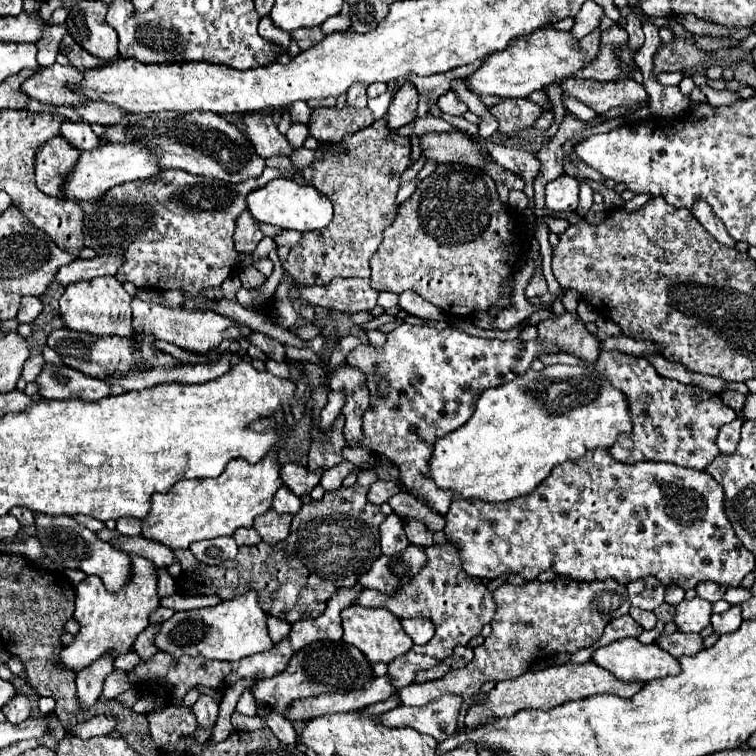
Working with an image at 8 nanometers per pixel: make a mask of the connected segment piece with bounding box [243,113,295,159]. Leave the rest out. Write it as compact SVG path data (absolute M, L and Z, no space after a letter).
M247 113L245 115L245 131L255 147L255 151L267 159L275 155L285 155L291 157L295 153L295 147L289 145L287 137L277 131L277 125L269 115L261 113Z

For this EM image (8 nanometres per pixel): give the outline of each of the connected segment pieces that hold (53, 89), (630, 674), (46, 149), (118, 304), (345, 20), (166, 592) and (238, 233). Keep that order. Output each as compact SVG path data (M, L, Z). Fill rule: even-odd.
M51 65L43 67L35 75L27 77L21 85L23 93L29 97L43 101L43 103L53 103L53 105L75 105L75 103L85 103L85 95L71 91L67 83L77 83L81 79L81 71L73 65Z
M619 639L607 647L599 647L593 653L593 663L601 665L603 669L611 671L617 679L621 681L639 681L639 683L647 683L651 679L657 677L665 677L665 675L679 675L679 661L675 657L671 657L667 651L659 649L655 643L653 645L643 645L637 639Z
M61 135L43 143L35 157L37 187L51 197L65 199L59 193L61 193L63 177L71 171L71 167L75 165L75 159L79 159L79 149L75 149L73 145L67 145L67 141L63 141Z
M111 275L67 285L65 293L59 299L59 305L61 305L61 321L71 331L91 333L93 337L103 337L103 335L131 337L131 333L133 333L133 329L131 329L131 295Z
M333 15L333 17L329 17L329 19L321 25L321 29L323 29L323 33L325 33L325 35L329 35L329 33L335 33L335 31L347 31L347 29L349 29L349 25L351 25L349 17Z
M157 569L157 575L159 575L159 585L157 585L157 591L159 591L159 597L169 597L177 591L175 587L175 579L169 577L167 569Z
M245 211L239 217L239 221L237 221L237 229L235 229L235 249L239 253L253 253L255 247L257 247L257 243L261 239L263 239L263 233L255 225L251 213Z

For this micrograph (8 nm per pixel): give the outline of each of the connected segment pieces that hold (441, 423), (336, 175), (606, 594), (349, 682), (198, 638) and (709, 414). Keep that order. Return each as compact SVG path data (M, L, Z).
M403 323L397 329L387 333L387 341L383 347L359 345L345 359L347 365L355 365L365 375L379 375L381 381L389 383L387 395L381 397L379 393L375 393L375 397L369 403L369 409L363 413L363 439L357 445L371 451L377 457L383 455L387 461L391 461L399 469L399 477L401 477L405 489L413 497L423 499L433 511L445 515L449 511L451 501L455 499L455 493L447 493L445 489L439 489L435 485L435 481L431 481L431 477L427 477L429 459L431 459L435 441L445 437L447 433L459 429L465 421L469 421L469 417L475 411L477 399L481 397L481 393L485 389L499 387L503 383L513 381L515 377L523 375L541 353L559 353L559 347L553 343L547 343L547 341L539 341L539 339L525 341L525 343L521 339L513 339L513 341L481 339L481 337L467 335L465 331L457 331L455 327L437 329L437 327L429 327L429 325Z
M387 115L377 119L373 125L359 133L351 133L343 137L343 151L327 151L321 159L317 159L313 165L305 167L301 173L305 181L311 181L315 189L327 199L331 199L335 207L335 217L333 221L319 231L313 233L303 233L301 241L291 247L291 253L283 261L283 269L295 277L299 285L329 285L333 277L369 277L369 259L377 251L383 231L395 221L397 217L397 207L395 207L395 197L401 185L401 173L409 167L411 163L411 143L407 137L399 135L397 131L387 129Z
M555 577L547 583L535 579L521 587L503 583L493 591L493 599L497 611L491 621L491 635L485 637L483 645L475 647L473 661L463 669L449 671L437 681L411 683L409 687L401 689L399 697L403 705L421 707L445 693L461 695L469 703L481 703L485 701L485 695L481 693L483 683L519 677L521 673L529 671L535 659L545 659L551 653L575 653L577 649L591 647L601 639L603 629L611 619L623 617L631 609L627 587L615 583L613 579L579 583L569 577Z
M315 641L307 645L307 649L295 653L283 673L277 673L277 677L271 679L257 681L251 693L257 701L267 703L273 711L285 713L295 699L315 697L321 693L349 693L361 689L367 681L373 679L375 673L371 669L371 663L353 645L347 645L345 641Z
M247 591L229 601L221 601L215 607L177 611L171 619L161 623L161 631L155 635L153 643L159 651L171 653L173 657L181 655L201 655L217 661L239 661L243 657L267 651L273 647L273 641L267 633L265 613L259 607L259 597L255 591Z
M603 351L595 363L595 369L603 373L613 387L627 395L633 419L633 433L621 435L611 447L615 461L667 461L681 467L705 469L719 455L715 445L719 427L737 417L733 409L723 405L719 395L695 385L683 385L675 379L661 377L647 359L629 357L623 353Z

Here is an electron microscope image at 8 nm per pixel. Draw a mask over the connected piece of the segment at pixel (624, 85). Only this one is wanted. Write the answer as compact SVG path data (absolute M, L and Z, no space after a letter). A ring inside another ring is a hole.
M571 77L571 81L563 81L561 87L565 93L591 107L597 115L605 115L613 107L631 109L649 99L643 85L633 79L599 83L599 81Z

